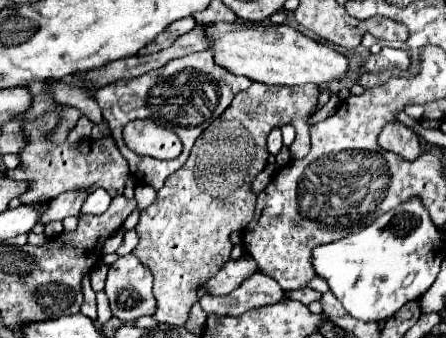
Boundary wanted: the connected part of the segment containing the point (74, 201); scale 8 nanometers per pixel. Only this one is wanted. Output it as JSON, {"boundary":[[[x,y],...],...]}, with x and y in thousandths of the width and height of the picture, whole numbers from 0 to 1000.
{"boundary":[[[195,559],[195,571],[177,571],[177,565],[159,565],[159,571],[137,571],[128,589],[110,595],[110,607],[92,624],[87,654],[92,666],[110,666],[114,654],[141,654],[155,636],[177,636],[177,618],[186,607],[186,595],[195,589],[195,577],[213,565],[213,559]]]}

